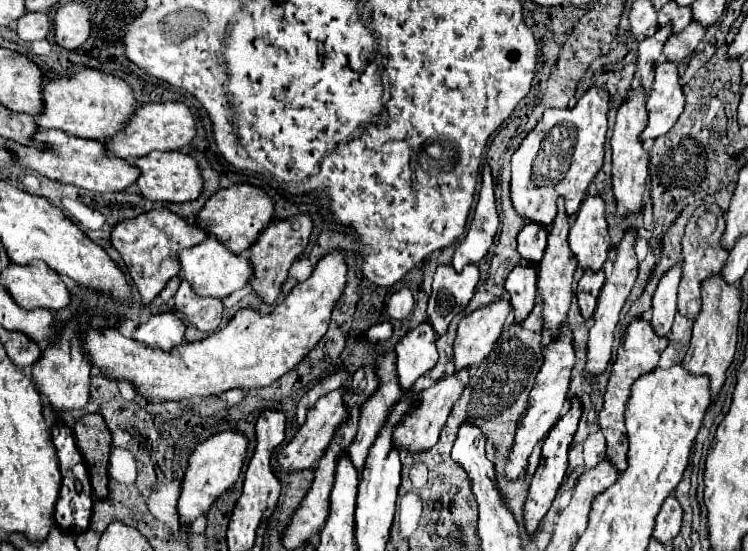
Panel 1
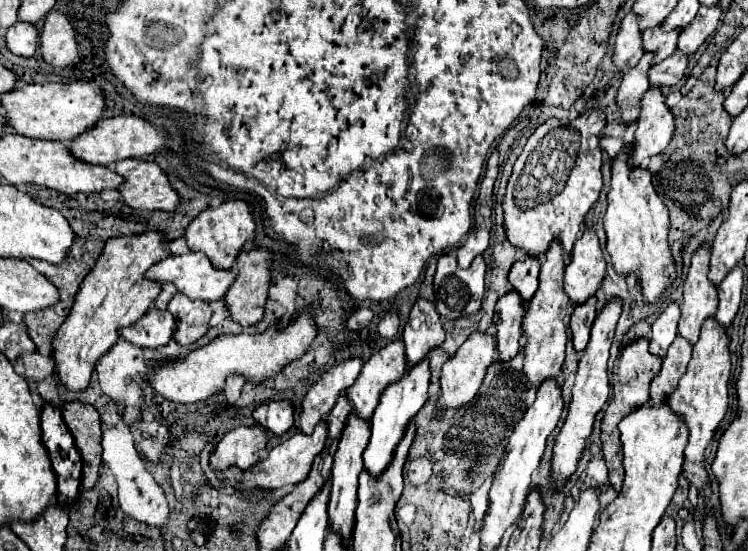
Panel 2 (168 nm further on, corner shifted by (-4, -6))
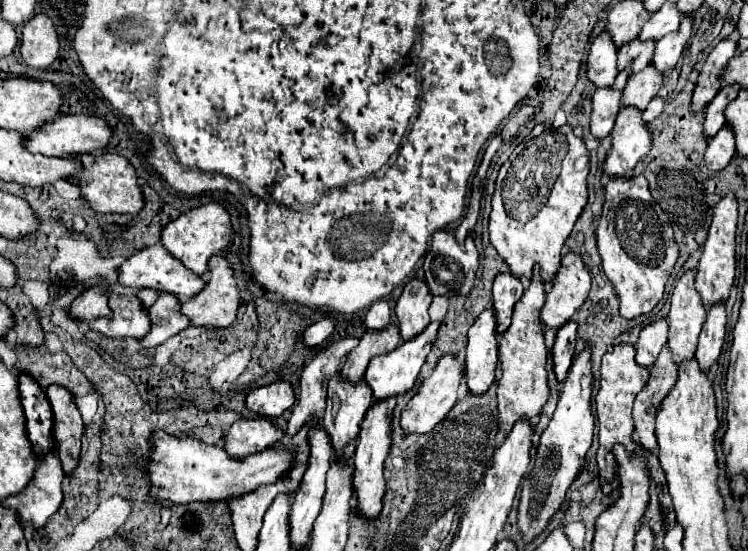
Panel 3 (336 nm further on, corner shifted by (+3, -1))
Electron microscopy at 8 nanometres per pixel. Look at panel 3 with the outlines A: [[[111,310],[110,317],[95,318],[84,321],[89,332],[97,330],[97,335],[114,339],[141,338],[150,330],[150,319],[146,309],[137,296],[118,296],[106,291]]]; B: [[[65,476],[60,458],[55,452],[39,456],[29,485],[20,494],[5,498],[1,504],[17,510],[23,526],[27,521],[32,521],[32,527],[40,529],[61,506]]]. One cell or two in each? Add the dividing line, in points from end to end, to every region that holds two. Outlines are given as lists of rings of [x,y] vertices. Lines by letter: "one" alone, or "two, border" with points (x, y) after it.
A: one
B: one

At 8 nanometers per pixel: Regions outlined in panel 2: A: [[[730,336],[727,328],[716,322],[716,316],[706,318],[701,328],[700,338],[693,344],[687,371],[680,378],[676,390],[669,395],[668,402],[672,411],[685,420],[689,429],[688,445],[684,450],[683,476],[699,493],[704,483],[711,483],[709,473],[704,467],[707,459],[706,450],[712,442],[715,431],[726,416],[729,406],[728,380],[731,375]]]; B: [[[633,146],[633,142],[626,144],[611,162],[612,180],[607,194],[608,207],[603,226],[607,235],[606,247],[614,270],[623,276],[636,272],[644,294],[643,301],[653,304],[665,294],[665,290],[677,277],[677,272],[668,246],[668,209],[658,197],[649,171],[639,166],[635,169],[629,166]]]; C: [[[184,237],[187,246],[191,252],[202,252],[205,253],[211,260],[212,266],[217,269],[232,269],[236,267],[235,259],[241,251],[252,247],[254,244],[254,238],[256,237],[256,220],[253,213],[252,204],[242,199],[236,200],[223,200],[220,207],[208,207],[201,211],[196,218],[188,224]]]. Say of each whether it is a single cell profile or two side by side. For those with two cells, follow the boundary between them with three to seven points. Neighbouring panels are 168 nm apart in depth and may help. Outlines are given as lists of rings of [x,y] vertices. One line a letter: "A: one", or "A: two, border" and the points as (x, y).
A: one
B: one
C: one

